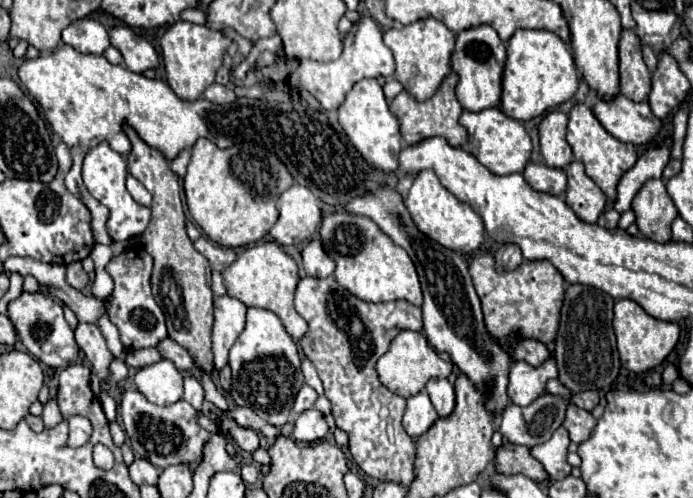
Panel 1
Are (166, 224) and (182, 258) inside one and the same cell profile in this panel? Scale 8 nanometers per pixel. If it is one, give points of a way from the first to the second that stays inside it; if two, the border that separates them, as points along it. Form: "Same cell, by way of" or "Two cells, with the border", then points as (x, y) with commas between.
Same cell, by way of (178, 246)

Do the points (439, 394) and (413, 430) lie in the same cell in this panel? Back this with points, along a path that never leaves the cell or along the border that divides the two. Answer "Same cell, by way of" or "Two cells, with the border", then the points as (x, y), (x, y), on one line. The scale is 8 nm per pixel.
Two cells, with the border (425, 389), (439, 417)

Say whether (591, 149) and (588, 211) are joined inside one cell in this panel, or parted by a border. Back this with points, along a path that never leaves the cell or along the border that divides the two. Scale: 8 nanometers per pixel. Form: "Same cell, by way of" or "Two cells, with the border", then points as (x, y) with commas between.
Two cells, with the border (575, 159), (579, 160), (580, 162), (582, 162), (582, 164), (584, 164), (586, 174), (602, 189), (602, 192), (606, 194), (607, 201), (609, 203)

